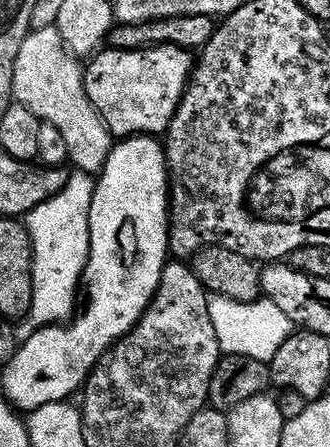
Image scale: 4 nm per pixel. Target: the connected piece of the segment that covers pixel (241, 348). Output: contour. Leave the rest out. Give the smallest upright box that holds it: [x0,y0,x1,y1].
[209,294,294,360]

